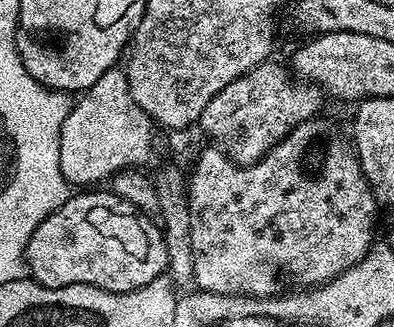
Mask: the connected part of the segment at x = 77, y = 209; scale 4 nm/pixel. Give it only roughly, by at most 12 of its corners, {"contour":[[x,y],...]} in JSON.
{"contour":[[113,191],[33,231],[30,280],[128,293],[168,272],[162,228]]}

